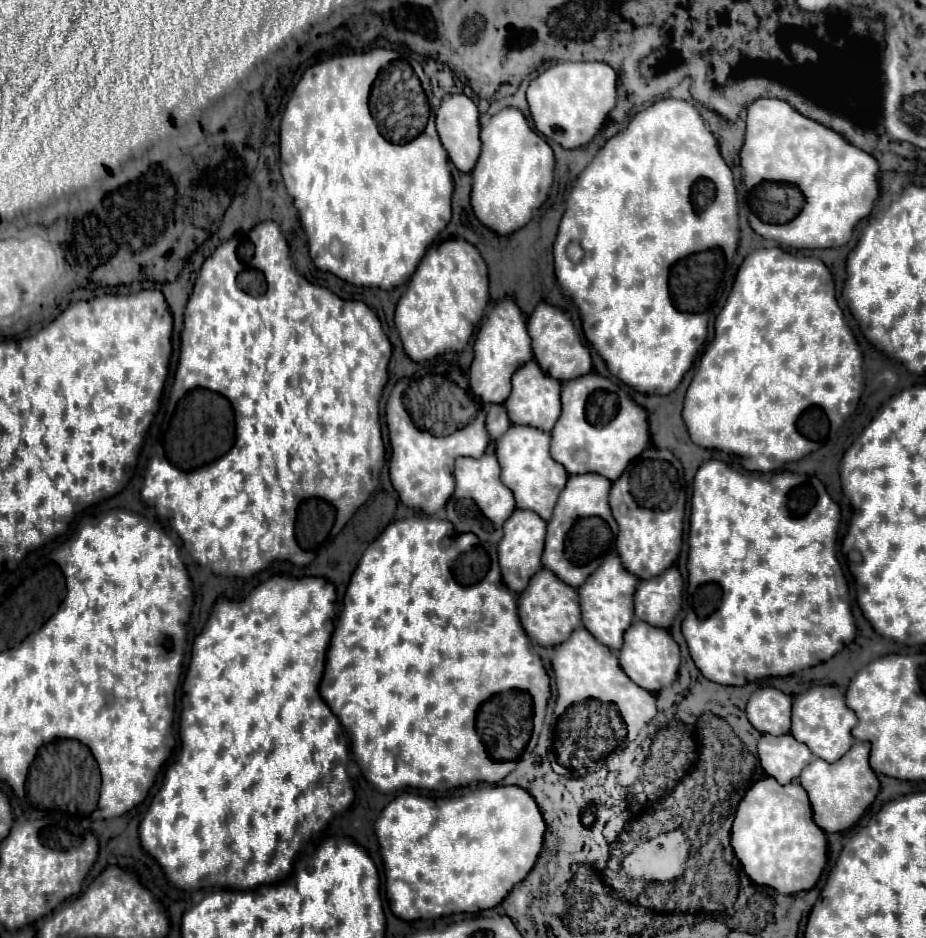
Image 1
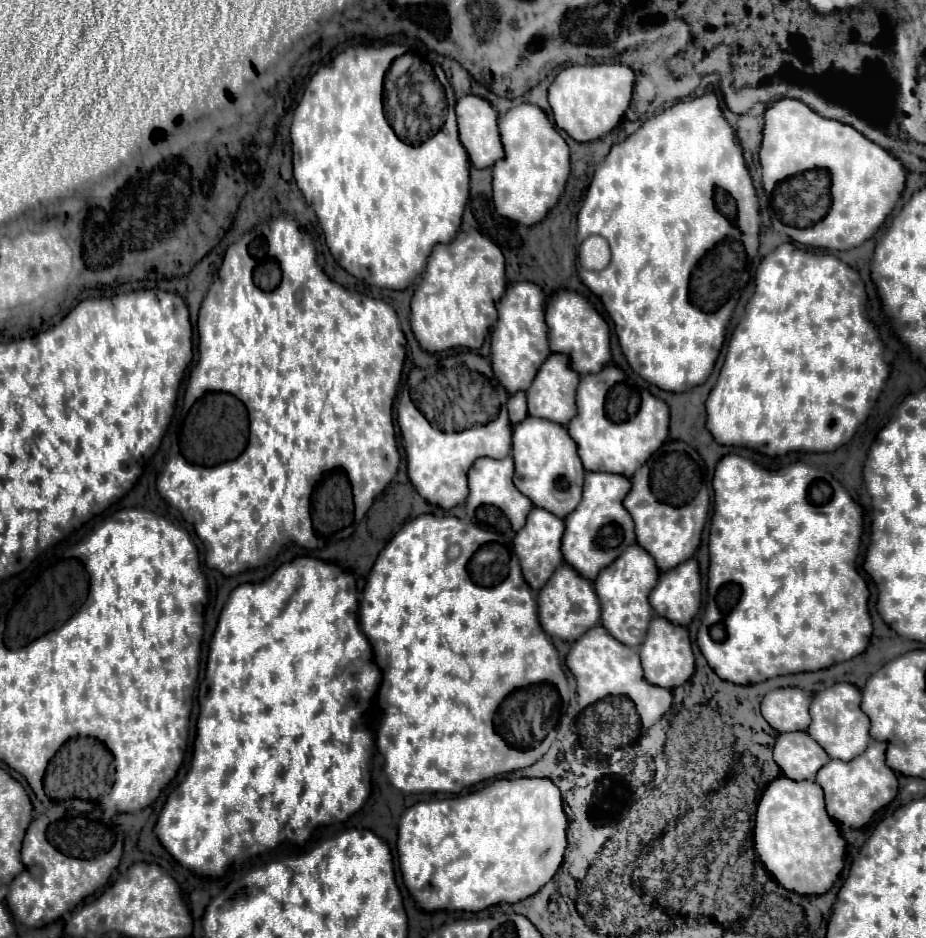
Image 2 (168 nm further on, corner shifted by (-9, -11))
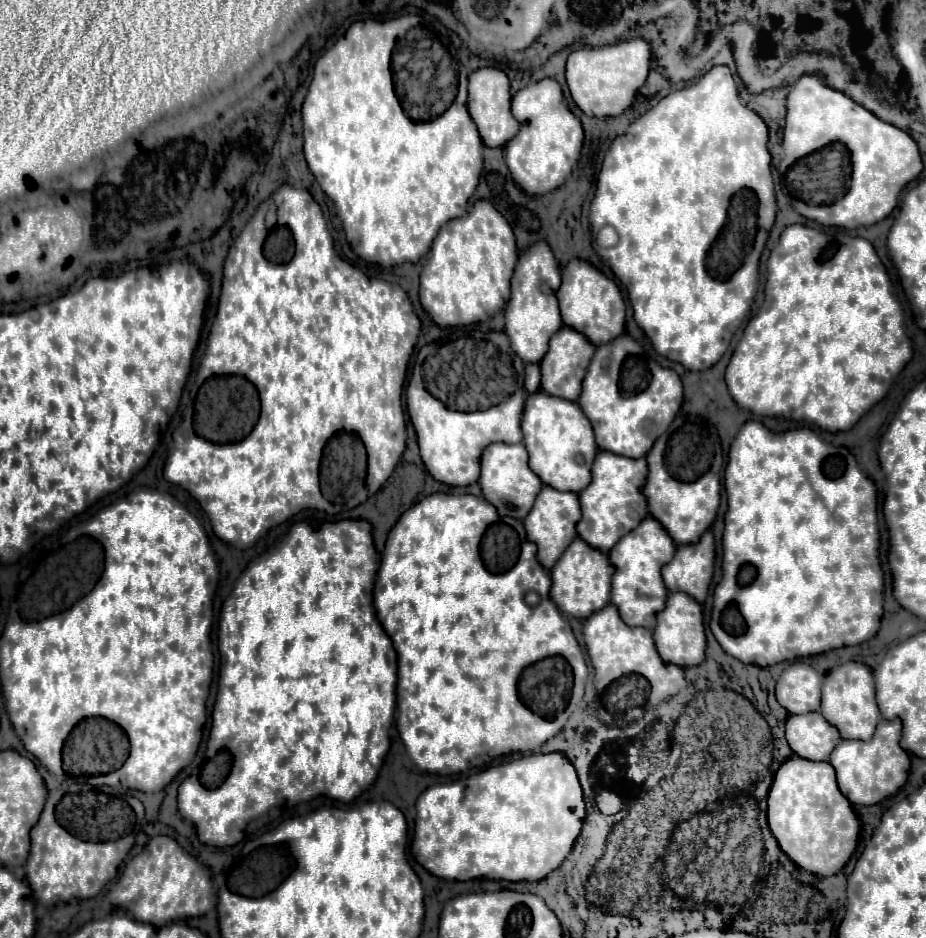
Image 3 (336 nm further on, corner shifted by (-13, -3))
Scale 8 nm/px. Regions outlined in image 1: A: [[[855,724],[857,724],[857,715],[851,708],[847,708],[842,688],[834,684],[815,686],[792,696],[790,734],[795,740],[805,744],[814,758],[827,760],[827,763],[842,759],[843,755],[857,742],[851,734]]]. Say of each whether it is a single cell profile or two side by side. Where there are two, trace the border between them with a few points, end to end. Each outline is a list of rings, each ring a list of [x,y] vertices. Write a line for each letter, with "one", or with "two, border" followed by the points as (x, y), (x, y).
A: one

